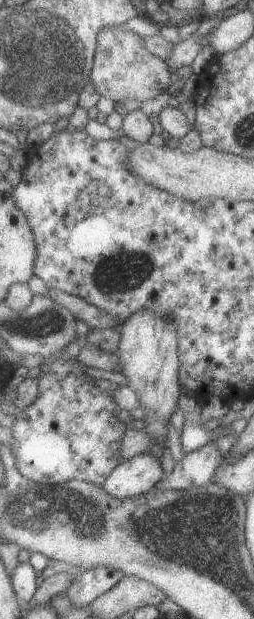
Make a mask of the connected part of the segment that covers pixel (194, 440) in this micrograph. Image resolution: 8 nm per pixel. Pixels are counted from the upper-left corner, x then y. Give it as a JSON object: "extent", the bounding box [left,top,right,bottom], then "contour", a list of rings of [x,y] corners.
{"extent":[177,394,216,454],"contour":[[[180,394],[177,396],[177,407],[181,409],[184,415],[184,422],[180,430],[180,444],[183,454],[202,446],[207,441],[216,440],[215,435],[206,431],[199,424],[200,405],[193,397]]]}

